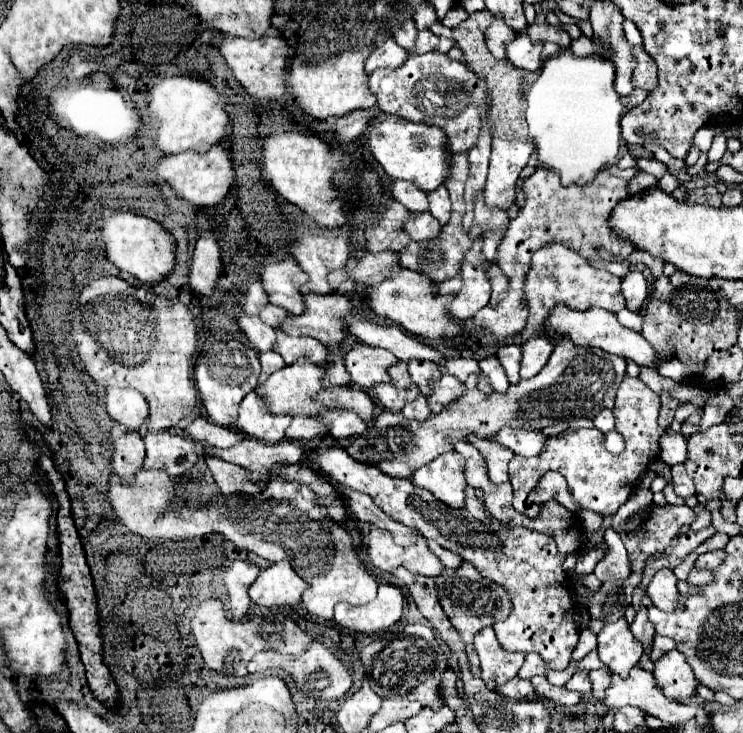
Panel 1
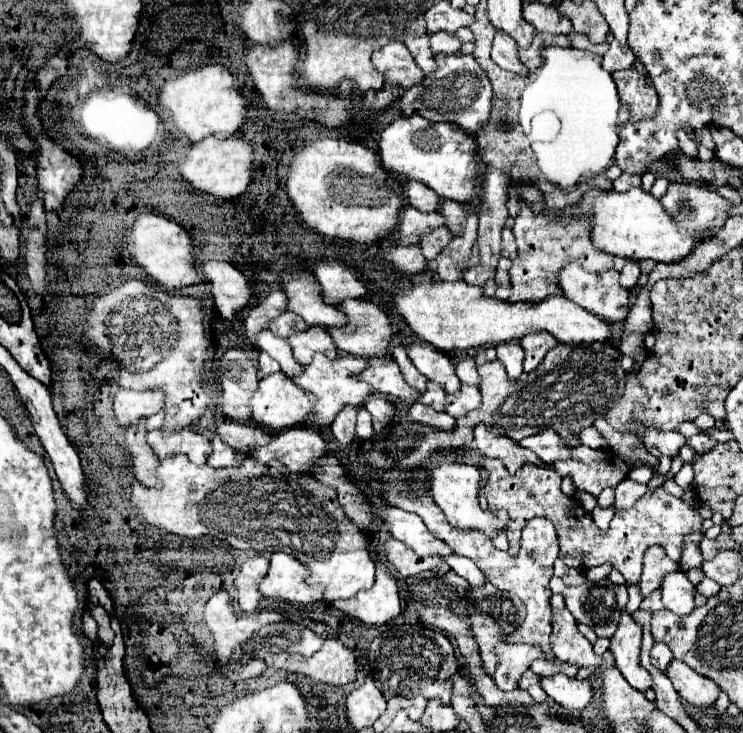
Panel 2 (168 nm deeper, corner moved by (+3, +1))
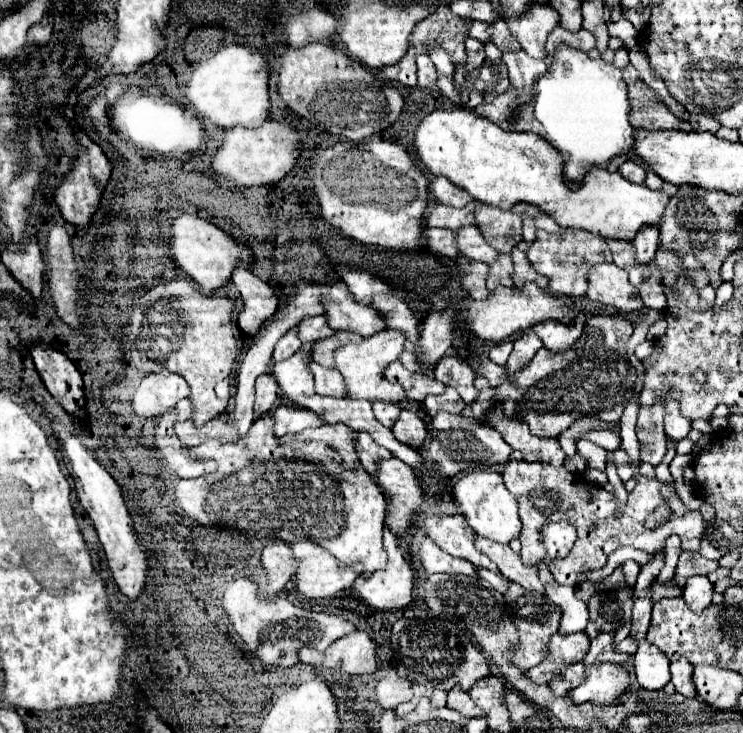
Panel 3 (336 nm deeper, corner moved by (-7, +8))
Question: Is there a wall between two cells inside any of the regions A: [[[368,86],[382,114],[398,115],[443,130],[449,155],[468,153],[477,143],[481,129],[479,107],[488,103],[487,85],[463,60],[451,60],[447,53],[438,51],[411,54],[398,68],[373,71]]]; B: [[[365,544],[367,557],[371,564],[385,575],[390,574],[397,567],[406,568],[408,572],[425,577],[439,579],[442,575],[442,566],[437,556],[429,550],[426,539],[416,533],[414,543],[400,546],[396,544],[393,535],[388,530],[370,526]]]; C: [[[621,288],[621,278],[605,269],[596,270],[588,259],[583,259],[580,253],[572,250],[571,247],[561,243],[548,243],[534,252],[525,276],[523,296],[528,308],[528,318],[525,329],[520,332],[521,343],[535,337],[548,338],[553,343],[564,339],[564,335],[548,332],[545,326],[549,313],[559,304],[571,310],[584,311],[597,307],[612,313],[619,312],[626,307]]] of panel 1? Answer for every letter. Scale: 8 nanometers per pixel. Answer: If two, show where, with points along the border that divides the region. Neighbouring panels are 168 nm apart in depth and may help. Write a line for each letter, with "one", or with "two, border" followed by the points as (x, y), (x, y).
A: one
B: one
C: one

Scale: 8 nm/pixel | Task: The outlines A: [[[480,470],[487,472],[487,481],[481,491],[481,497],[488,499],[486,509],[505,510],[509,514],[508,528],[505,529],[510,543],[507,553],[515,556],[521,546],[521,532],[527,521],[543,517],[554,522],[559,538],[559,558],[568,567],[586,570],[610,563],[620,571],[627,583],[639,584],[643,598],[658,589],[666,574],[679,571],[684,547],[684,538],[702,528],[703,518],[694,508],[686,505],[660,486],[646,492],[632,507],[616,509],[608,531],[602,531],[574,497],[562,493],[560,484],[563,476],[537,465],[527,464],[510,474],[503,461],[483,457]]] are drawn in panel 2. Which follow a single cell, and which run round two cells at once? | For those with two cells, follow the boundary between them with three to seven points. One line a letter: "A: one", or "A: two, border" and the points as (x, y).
A: two, border (678, 562), (670, 558), (659, 544), (652, 545), (643, 554), (639, 583)

